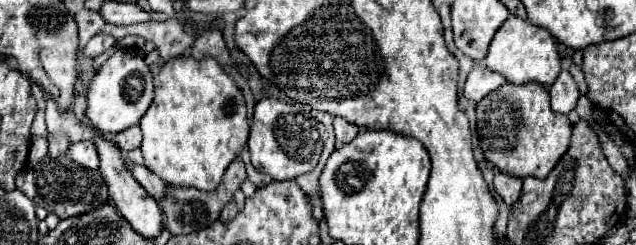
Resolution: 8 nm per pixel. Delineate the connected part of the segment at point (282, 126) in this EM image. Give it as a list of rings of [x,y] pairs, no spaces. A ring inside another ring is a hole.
[[[261,99],[255,105],[255,115],[249,133],[251,163],[257,171],[267,173],[275,181],[291,181],[309,173],[323,149],[323,123],[313,117],[313,109],[303,103],[281,103],[277,99]]]

